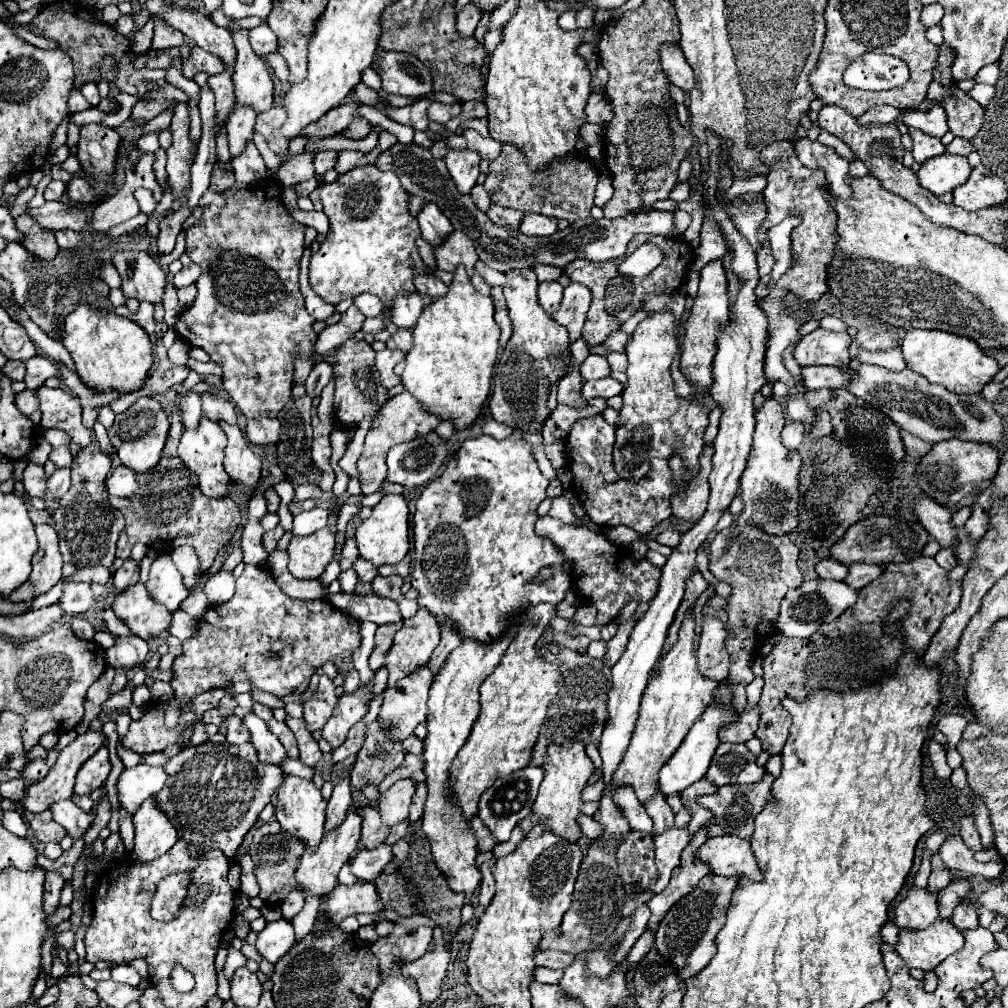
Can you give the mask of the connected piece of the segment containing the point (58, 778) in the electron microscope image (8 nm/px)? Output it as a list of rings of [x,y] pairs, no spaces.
[[[88,730],[76,740],[72,740],[58,756],[56,766],[48,772],[44,780],[38,780],[30,786],[28,796],[22,800],[22,806],[30,812],[44,812],[50,804],[70,798],[74,794],[74,778],[80,766],[102,748],[106,736],[102,732]]]

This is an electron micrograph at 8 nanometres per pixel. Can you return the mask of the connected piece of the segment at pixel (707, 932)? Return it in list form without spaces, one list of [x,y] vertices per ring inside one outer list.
[[[714,874],[704,876],[700,884],[694,888],[694,892],[688,898],[682,898],[666,914],[664,922],[660,922],[654,948],[660,956],[664,956],[668,962],[674,964],[676,974],[682,982],[696,976],[716,954],[714,940],[726,922],[726,912],[736,884],[738,878],[716,878]]]

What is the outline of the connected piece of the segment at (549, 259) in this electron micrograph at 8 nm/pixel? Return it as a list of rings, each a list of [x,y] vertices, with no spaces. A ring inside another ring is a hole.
[[[396,144],[392,150],[386,150],[380,154],[376,160],[376,166],[380,170],[390,170],[394,172],[402,186],[416,196],[422,196],[430,202],[434,202],[452,222],[456,230],[462,230],[468,234],[468,238],[474,242],[474,248],[480,256],[480,260],[498,270],[498,272],[508,272],[512,268],[530,268],[534,264],[552,264],[564,268],[576,258],[586,258],[594,262],[606,262],[612,258],[620,258],[622,252],[626,252],[626,244],[636,236],[636,234],[662,234],[670,236],[674,232],[674,214],[672,212],[642,212],[642,214],[626,214],[622,218],[584,218],[580,222],[570,224],[566,230],[558,230],[554,236],[548,238],[536,238],[536,236],[526,236],[522,232],[514,230],[500,230],[500,226],[492,224],[486,214],[482,214],[470,196],[464,196],[456,190],[448,168],[444,160],[436,160],[430,150],[420,148],[416,144]]]

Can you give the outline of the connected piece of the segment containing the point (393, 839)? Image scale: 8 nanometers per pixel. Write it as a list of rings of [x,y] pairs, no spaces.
[[[404,820],[404,822],[400,822],[400,824],[396,824],[396,826],[392,826],[390,828],[390,834],[386,836],[386,844],[396,844],[400,838],[404,838],[406,836],[406,832],[408,832],[408,826],[410,826],[410,820]]]

